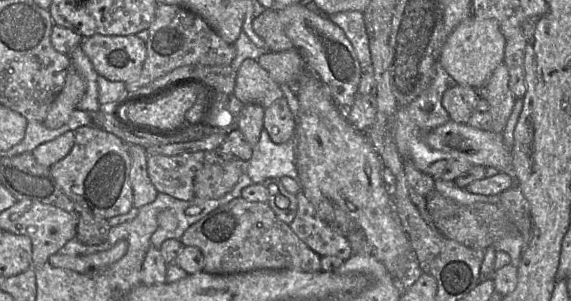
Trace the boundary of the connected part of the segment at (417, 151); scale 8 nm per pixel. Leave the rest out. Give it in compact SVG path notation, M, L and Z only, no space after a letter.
M437 62L435 66L435 77L430 85L410 104L399 107L394 121L394 139L397 150L403 161L413 162L420 171L426 171L429 166L439 160L455 160L449 153L430 148L423 140L423 135L450 120L450 116L442 105L443 95L447 89L458 83Z

